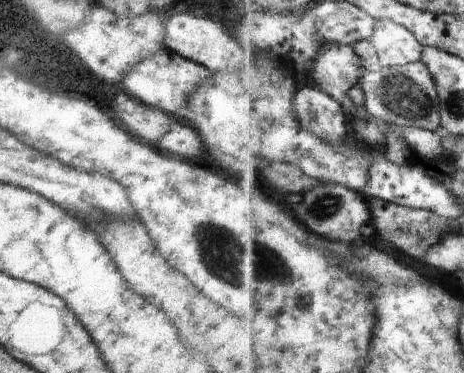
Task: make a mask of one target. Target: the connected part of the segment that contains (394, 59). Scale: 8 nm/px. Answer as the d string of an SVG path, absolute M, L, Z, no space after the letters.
M378 21L374 45L386 68L420 61L424 53L424 45L418 41L418 37L394 21Z

